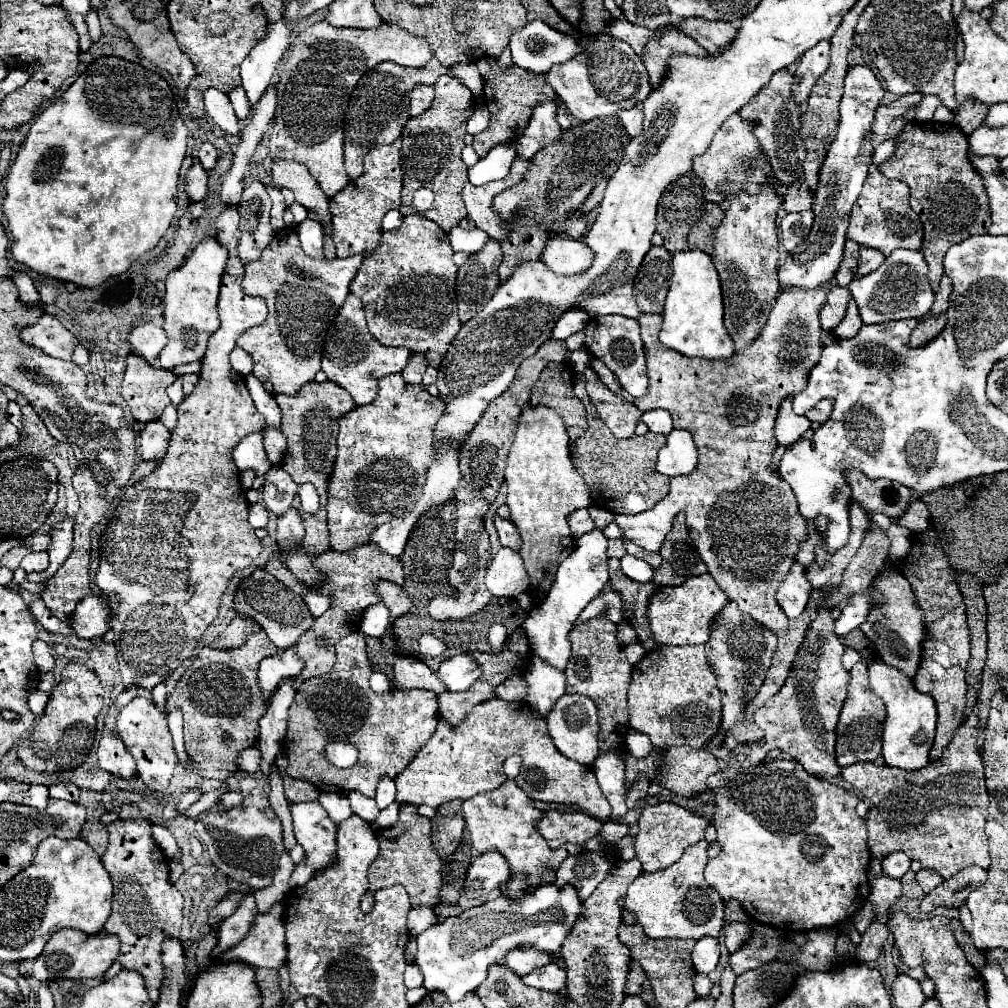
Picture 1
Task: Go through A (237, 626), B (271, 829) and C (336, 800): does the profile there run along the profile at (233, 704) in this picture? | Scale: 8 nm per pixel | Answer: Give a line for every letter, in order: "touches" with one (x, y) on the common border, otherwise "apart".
A: touches (237, 645)
B: apart
C: apart

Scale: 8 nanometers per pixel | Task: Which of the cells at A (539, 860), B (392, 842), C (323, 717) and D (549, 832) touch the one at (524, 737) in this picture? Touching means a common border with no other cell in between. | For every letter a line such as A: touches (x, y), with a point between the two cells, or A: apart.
A: touches (484, 792)
B: touches (409, 803)
C: touches (419, 749)
D: touches (589, 815)

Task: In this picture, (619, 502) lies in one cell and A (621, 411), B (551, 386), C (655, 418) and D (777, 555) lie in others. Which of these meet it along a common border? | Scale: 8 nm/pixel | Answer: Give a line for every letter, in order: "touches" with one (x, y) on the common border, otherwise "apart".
A: touches (599, 416)
B: touches (583, 406)
C: touches (657, 434)
D: touches (648, 508)

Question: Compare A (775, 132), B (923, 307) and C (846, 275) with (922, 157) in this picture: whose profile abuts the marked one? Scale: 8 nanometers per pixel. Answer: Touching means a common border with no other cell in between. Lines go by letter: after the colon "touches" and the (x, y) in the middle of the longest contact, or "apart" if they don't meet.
A: apart
B: touches (928, 271)
C: apart

